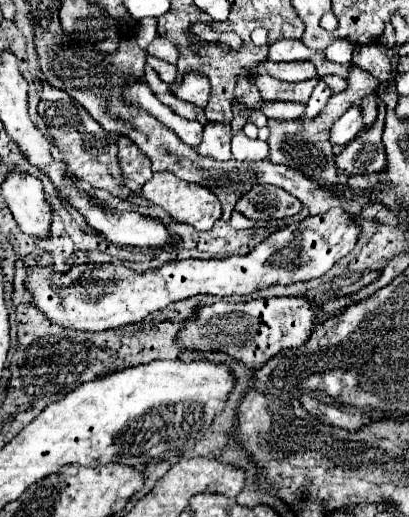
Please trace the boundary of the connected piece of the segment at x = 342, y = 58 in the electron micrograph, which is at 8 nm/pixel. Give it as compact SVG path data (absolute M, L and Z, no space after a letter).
M343 40L331 44L331 46L325 50L327 60L341 64L350 62L351 54L353 54L353 46L351 46L349 42L343 42Z

